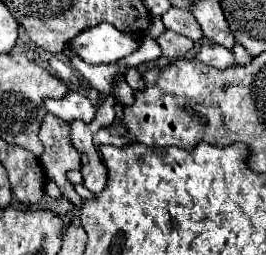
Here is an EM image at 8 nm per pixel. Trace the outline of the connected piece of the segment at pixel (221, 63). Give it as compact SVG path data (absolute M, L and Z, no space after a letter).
M202 45L196 59L200 59L202 63L216 67L216 69L228 69L232 65L236 65L234 53L222 45Z

